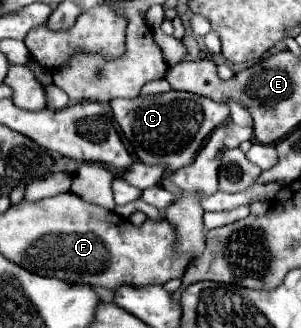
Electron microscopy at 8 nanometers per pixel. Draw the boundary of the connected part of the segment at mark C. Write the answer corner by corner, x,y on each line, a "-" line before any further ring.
175,90
159,96
137,96
131,100
115,98
111,100
111,110
123,130
123,136
129,138
135,156
143,164
165,166
165,174
161,176
159,186
175,196
181,196
183,190
177,184
171,184
171,172
191,164
207,134
217,126
225,124
229,118
229,106
217,104
205,96

